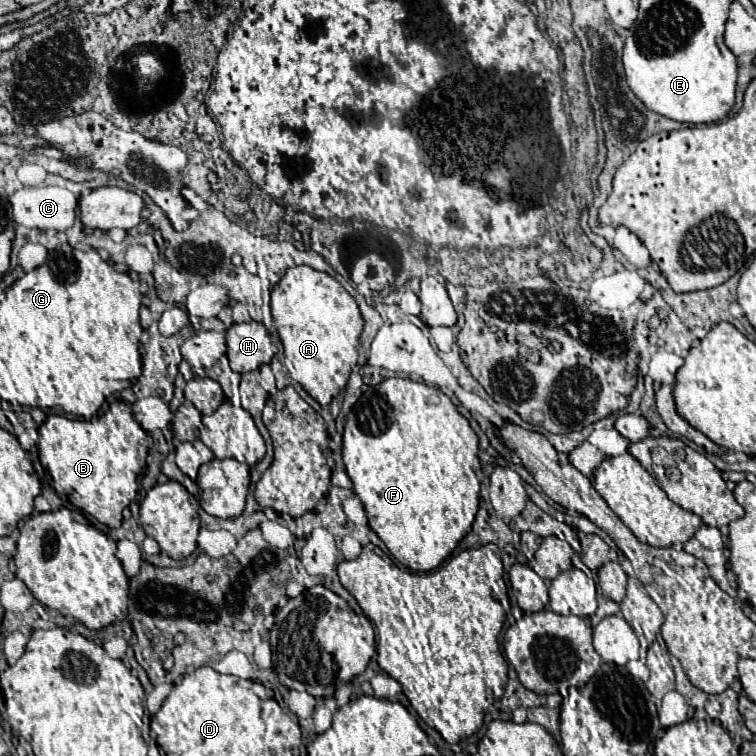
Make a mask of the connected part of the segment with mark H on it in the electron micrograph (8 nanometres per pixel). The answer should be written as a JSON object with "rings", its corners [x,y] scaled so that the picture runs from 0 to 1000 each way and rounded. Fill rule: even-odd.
{"rings":[[[310,427],[299,438],[302,475],[304,485],[312,493],[339,491],[344,483],[352,483],[365,470],[365,459],[347,427]]]}

